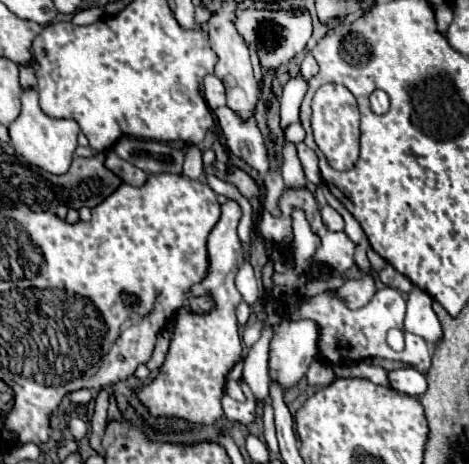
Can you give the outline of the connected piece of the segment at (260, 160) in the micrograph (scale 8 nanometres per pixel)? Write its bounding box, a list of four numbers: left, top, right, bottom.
[215,106,269,174]

